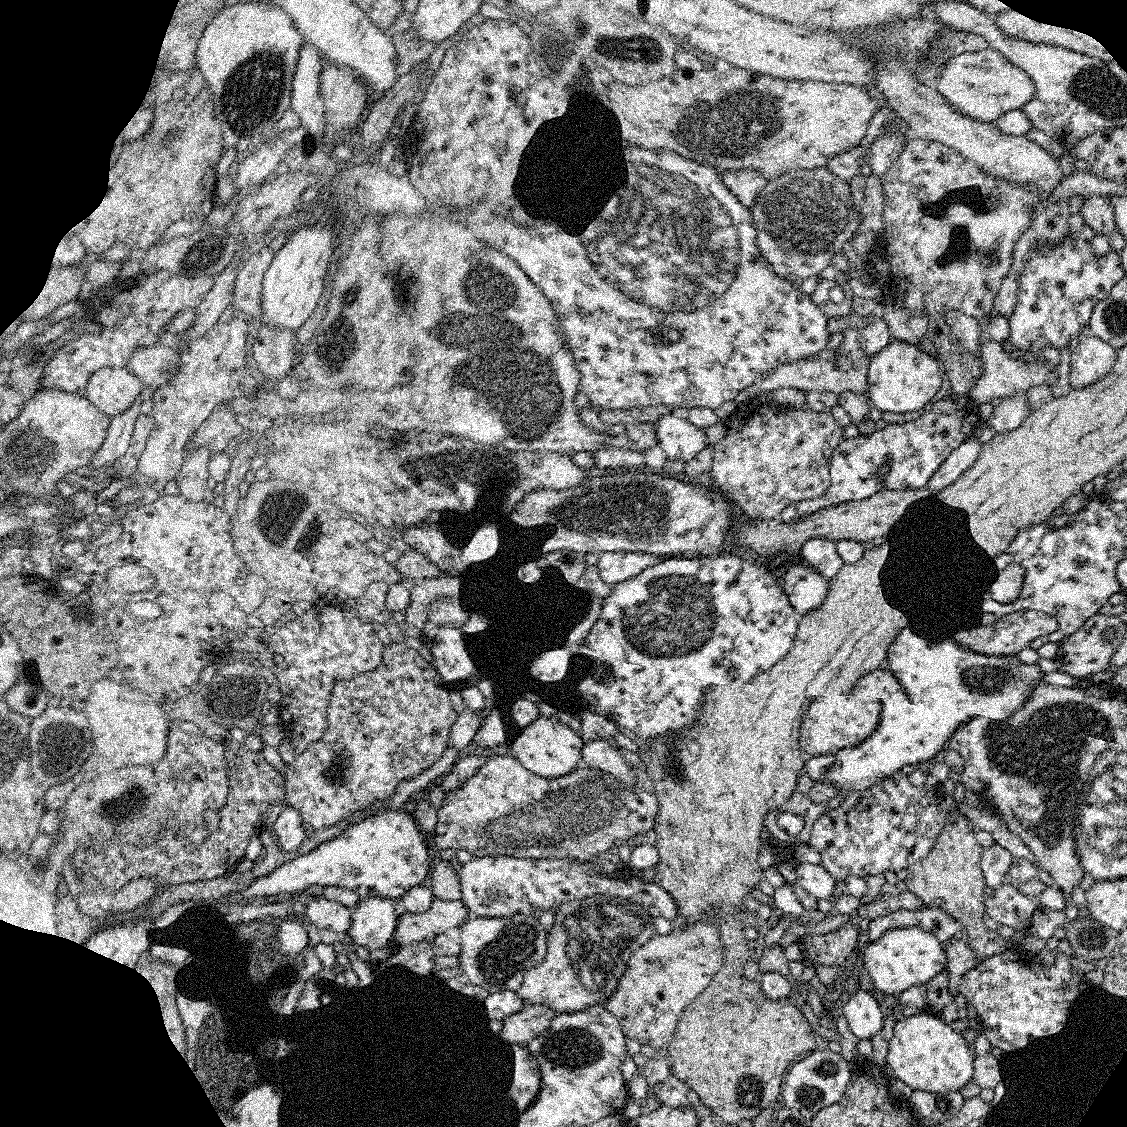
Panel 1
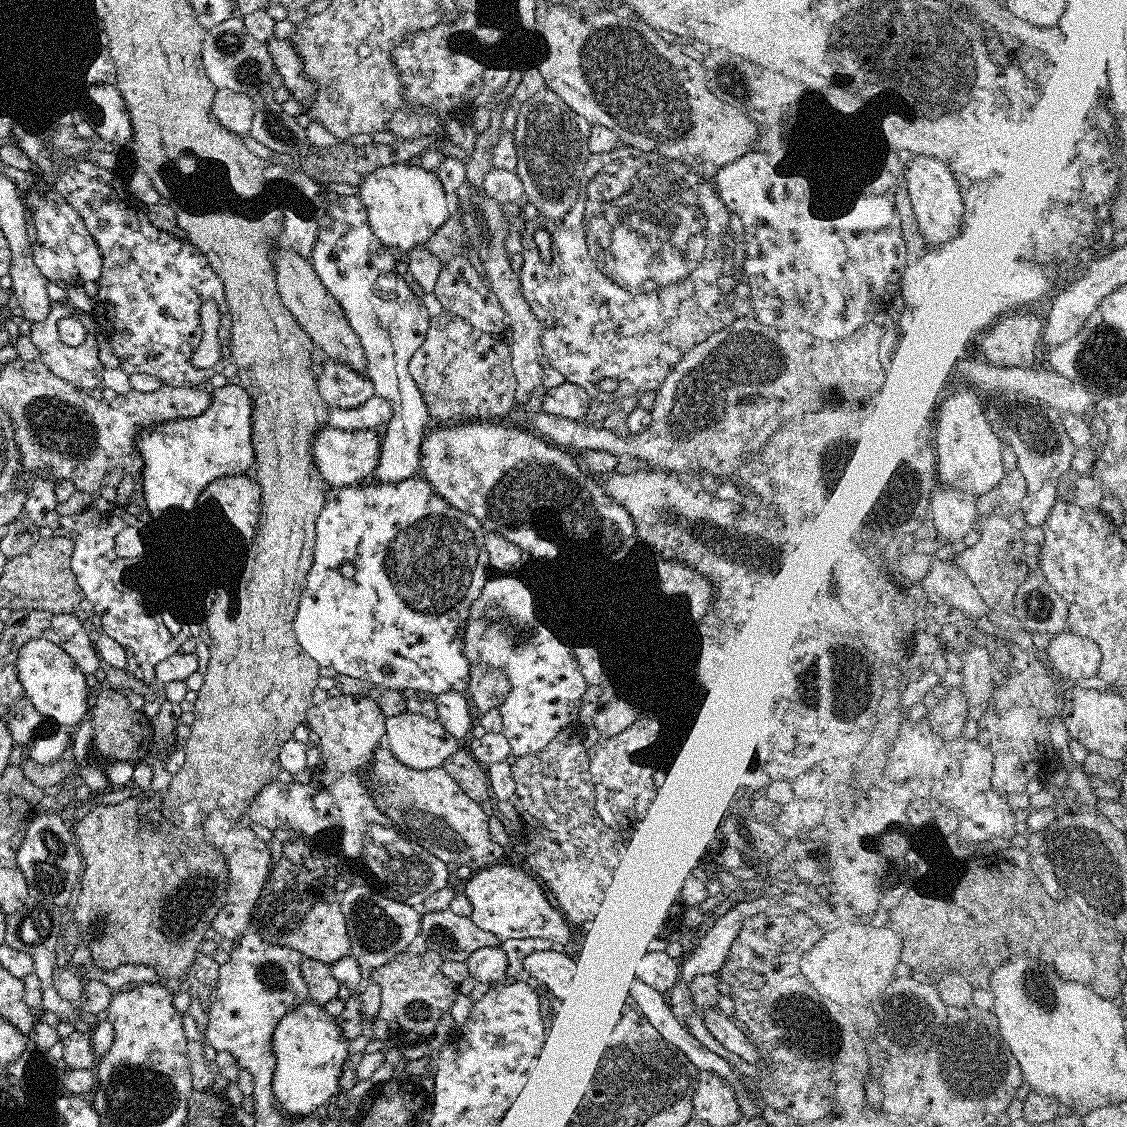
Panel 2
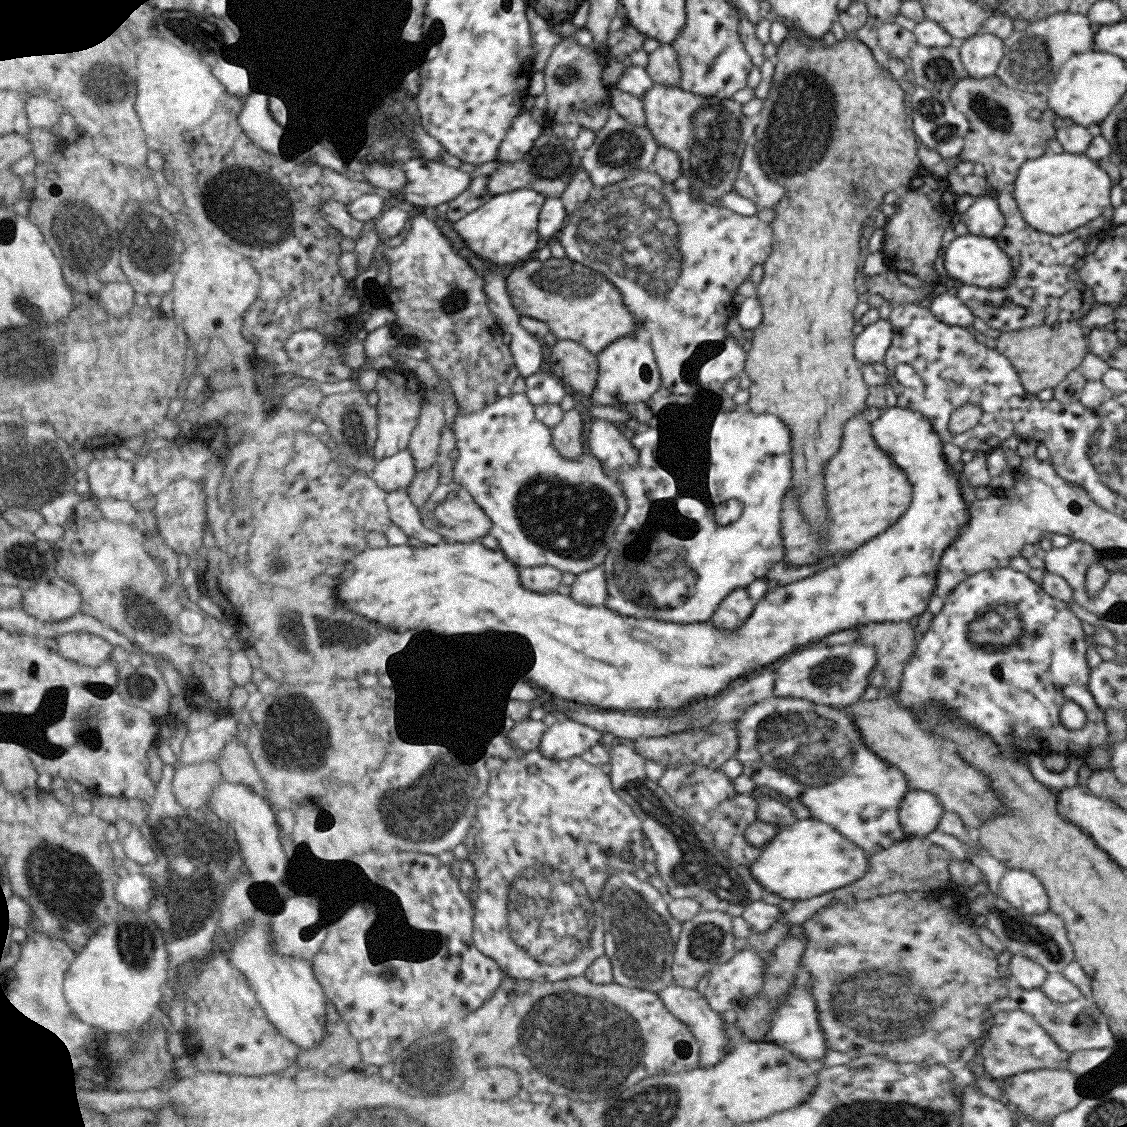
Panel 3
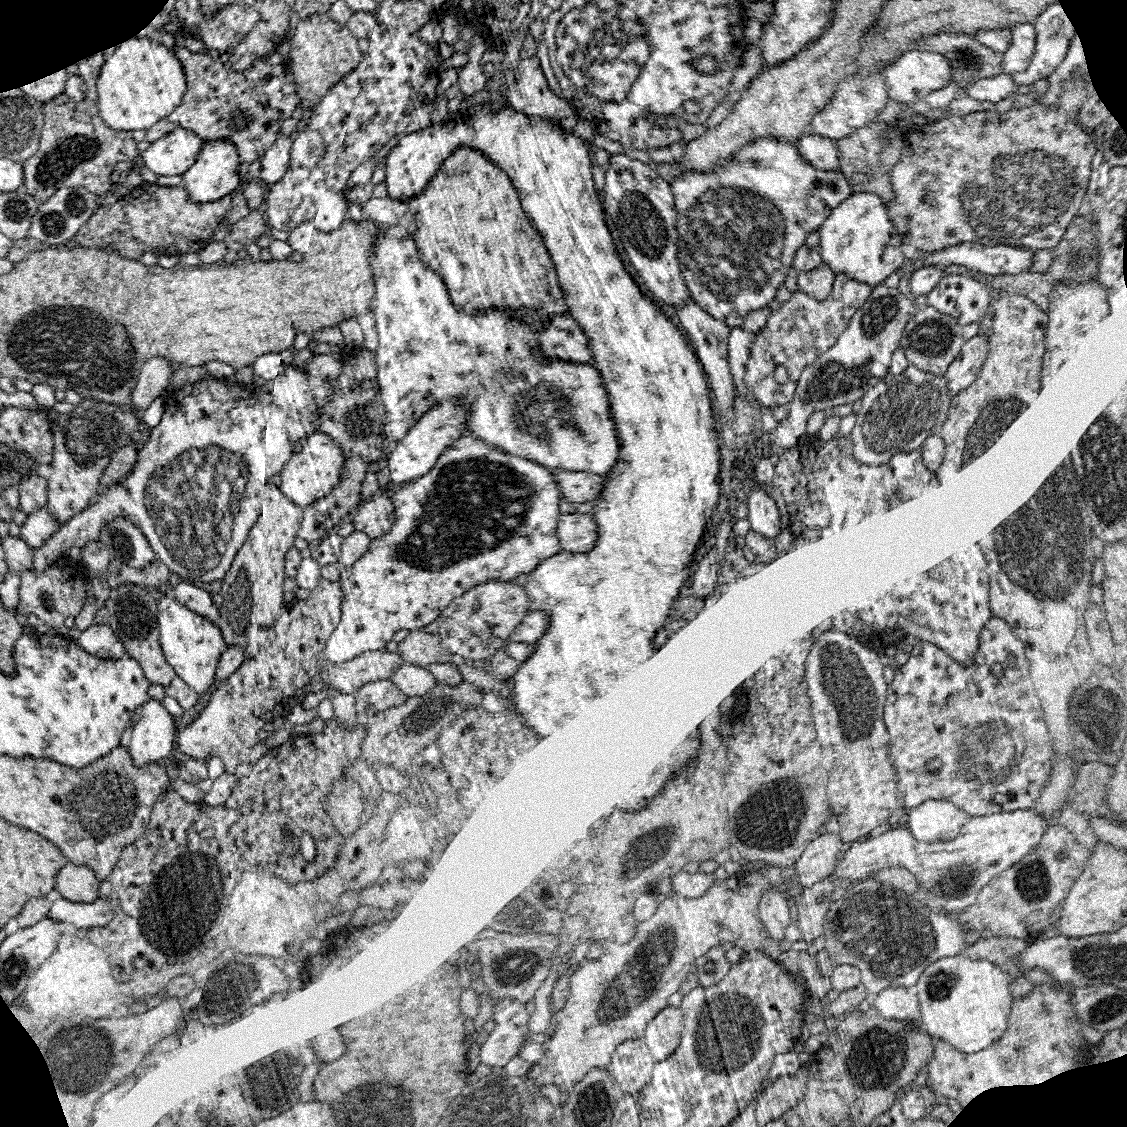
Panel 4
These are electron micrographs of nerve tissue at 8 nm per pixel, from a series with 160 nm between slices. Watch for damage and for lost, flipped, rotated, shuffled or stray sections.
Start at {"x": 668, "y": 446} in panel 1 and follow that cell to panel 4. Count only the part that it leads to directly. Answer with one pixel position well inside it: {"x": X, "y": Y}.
{"x": 762, "y": 513}

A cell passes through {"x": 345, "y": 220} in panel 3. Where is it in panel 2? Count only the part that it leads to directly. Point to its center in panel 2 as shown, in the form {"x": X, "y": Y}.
{"x": 717, "y": 1024}

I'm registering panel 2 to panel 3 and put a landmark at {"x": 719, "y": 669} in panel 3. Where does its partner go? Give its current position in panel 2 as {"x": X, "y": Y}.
{"x": 417, "y": 436}

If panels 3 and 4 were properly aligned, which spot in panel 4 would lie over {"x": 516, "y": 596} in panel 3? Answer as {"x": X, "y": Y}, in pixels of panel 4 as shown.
{"x": 593, "y": 556}

